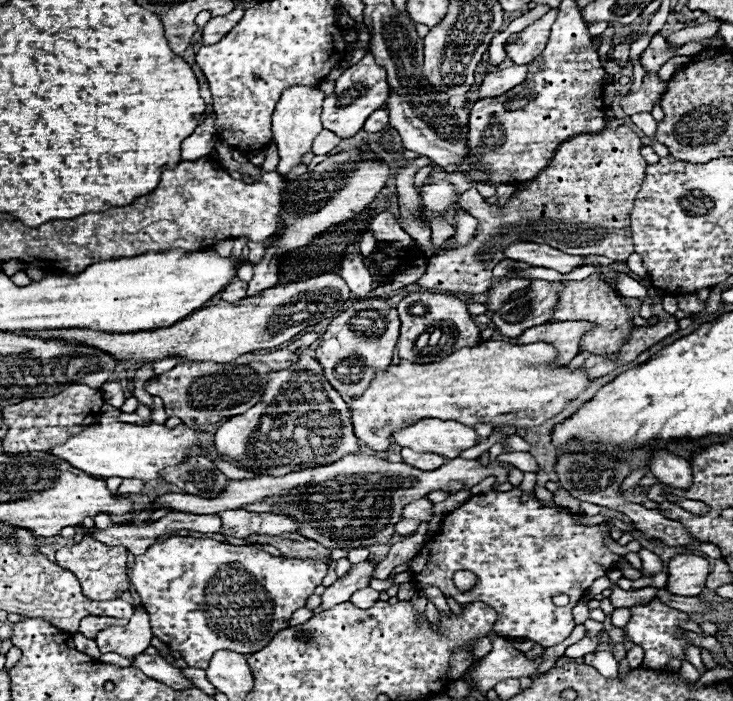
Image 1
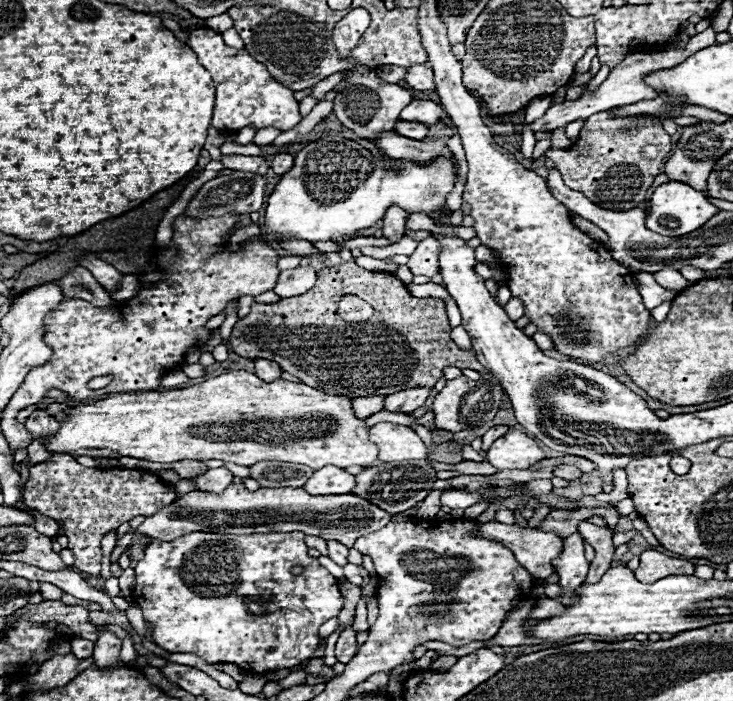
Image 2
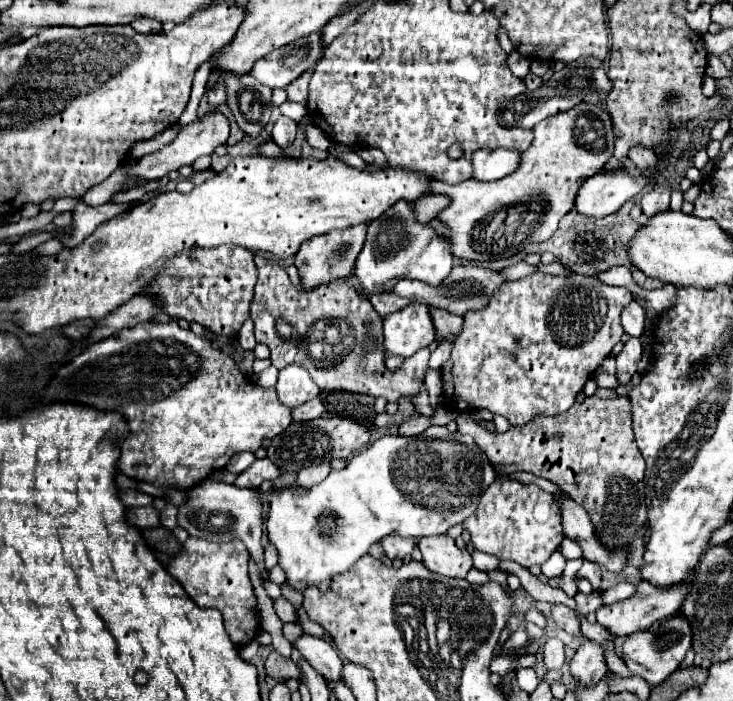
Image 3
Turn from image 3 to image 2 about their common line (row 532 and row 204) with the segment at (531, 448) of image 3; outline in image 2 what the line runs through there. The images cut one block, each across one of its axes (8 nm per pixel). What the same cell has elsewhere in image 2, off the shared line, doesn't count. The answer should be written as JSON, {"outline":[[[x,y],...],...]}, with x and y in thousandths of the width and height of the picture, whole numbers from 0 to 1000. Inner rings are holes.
{"outline":[[[816,160],[813,165],[805,165],[791,188],[791,200],[778,208],[775,214],[745,214],[745,225],[750,225],[761,245],[769,254],[769,262],[786,274],[794,274],[799,282],[805,282],[810,291],[829,297],[829,300],[859,300],[868,297],[873,288],[879,288],[879,277],[889,262],[889,254],[898,248],[903,228],[917,214],[914,194],[906,188],[903,177],[898,174],[881,174],[870,183],[854,185],[854,177],[865,177],[862,168],[835,168],[832,160]]]}

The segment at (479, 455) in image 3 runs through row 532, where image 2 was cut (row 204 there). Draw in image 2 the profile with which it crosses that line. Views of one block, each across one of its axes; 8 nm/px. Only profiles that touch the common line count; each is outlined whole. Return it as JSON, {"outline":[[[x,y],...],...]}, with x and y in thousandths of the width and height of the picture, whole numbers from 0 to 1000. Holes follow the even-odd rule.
{"outline":[[[439,194],[428,203],[420,203],[401,225],[401,237],[382,251],[382,260],[377,262],[366,294],[363,294],[363,325],[368,334],[357,334],[368,345],[379,342],[385,337],[404,337],[423,345],[450,342],[456,334],[475,334],[475,331],[491,331],[505,325],[510,317],[524,311],[524,302],[532,291],[543,291],[554,297],[557,305],[562,302],[578,302],[587,305],[603,294],[608,294],[608,277],[619,268],[622,260],[622,243],[614,228],[598,225],[592,234],[562,234],[548,231],[548,243],[524,243],[521,225],[508,223],[499,211],[494,211],[488,203],[467,197],[467,194]]]}

